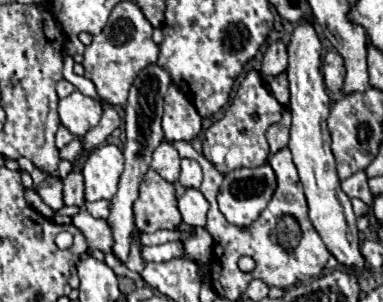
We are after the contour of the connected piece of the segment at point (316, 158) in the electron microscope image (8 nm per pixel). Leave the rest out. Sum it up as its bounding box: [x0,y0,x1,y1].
[288,20,366,268]

